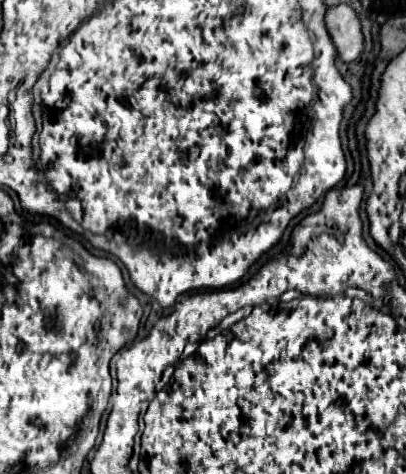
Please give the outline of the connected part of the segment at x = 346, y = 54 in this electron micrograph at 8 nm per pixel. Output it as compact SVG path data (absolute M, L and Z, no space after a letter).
M337 5L333 9L327 9L325 21L341 59L345 63L355 61L365 49L361 19L357 17L357 11L349 5Z

